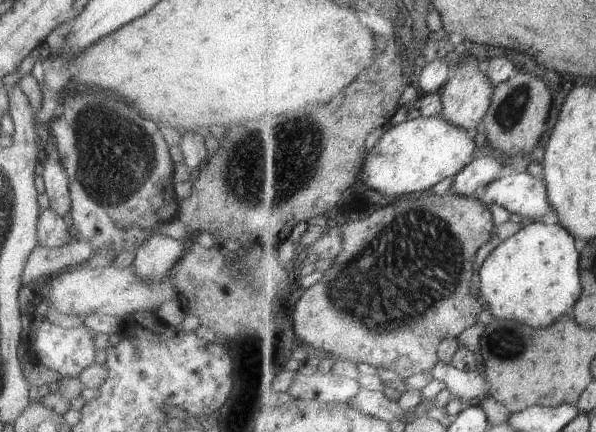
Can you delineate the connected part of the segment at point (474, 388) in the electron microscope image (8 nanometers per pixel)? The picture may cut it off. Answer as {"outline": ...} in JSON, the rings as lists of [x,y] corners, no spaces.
{"outline":[[[441,361],[435,365],[435,369],[430,374],[434,380],[443,381],[448,385],[445,388],[454,399],[466,402],[479,395],[482,396],[483,385],[487,380],[485,373],[481,377],[481,373],[477,373],[476,369],[472,372],[457,370],[451,363],[446,365]]]}

